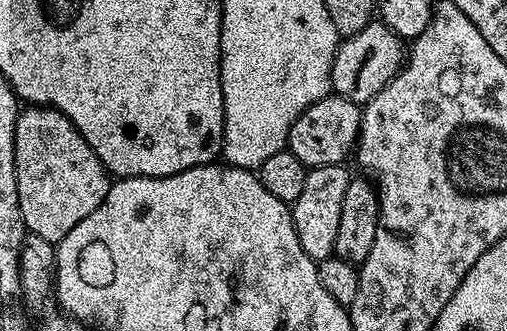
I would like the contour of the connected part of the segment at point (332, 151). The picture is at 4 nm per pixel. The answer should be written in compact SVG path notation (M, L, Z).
M328 95L313 103L293 123L287 136L287 148L308 169L342 165L347 156L356 152L359 144L359 128L363 110L357 104L344 97Z

